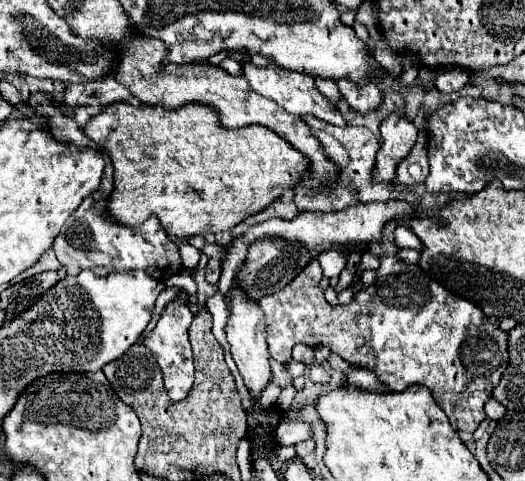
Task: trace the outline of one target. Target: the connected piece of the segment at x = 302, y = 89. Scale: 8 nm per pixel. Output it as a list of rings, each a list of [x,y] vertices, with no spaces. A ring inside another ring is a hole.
[[[243,62],[243,76],[247,78],[249,86],[259,92],[261,96],[267,96],[271,98],[273,102],[277,102],[279,106],[283,106],[289,114],[293,116],[303,116],[303,114],[313,114],[329,124],[335,124],[335,126],[347,126],[347,120],[343,118],[343,114],[323,96],[317,92],[311,76],[303,76],[301,72],[287,72],[275,64],[269,64],[269,66],[255,66],[251,62]]]

